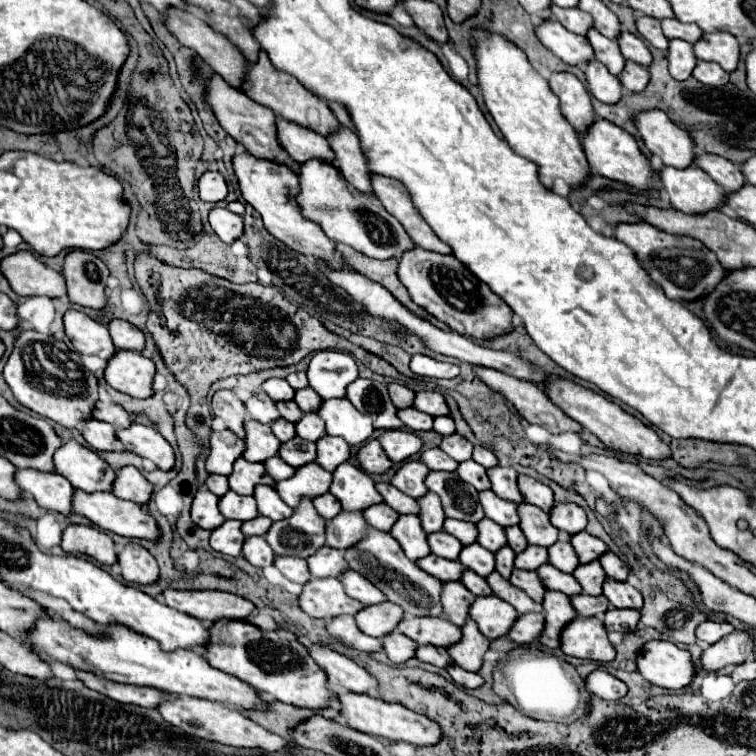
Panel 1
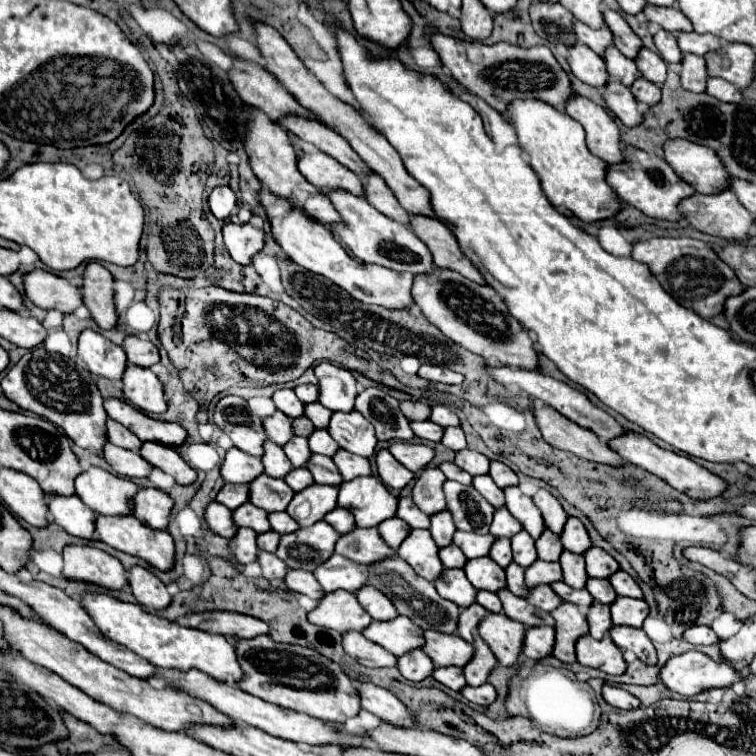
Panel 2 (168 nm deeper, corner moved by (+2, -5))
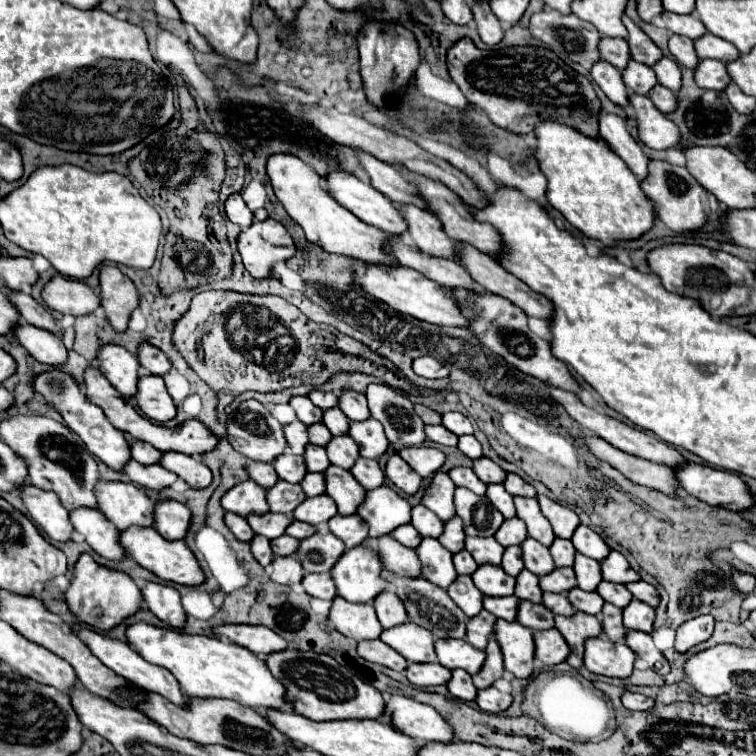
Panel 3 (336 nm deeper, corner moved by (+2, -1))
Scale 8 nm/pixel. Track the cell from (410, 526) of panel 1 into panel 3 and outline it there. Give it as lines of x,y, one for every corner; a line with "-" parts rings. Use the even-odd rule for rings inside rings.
425,537
417,549
417,555
423,563
423,573
427,581
439,585
441,589
447,589
457,579
453,555
437,539

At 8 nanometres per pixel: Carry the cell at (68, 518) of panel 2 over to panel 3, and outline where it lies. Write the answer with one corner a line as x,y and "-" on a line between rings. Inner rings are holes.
77,509
71,511
71,521
75,525
75,531
85,537
85,541
91,545
95,553
109,561
121,561
127,557
127,551
123,549
119,541
119,529
99,511
95,509

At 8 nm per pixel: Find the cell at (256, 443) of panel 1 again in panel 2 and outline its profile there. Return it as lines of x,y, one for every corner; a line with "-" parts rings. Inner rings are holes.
265,441
263,443
263,449
265,449
265,453
263,453
261,461
263,461
265,473
269,477
285,477
285,473
289,473
293,469
291,461
285,457
283,449
277,443

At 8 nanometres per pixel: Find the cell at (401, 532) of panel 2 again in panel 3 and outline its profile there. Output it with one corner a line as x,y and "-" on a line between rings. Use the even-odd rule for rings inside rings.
403,525
401,529
395,529
395,531
391,533
391,537
393,537
395,541
399,541
401,545
409,547
409,549
417,549
419,543
421,543
421,539
423,539
423,537
417,533
417,529
413,529
413,525

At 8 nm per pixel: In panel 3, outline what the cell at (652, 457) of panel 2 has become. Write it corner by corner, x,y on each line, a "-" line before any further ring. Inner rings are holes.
687,463
685,469
675,469
681,487
713,507
723,507
729,511
747,511
755,505
743,479
735,473
713,469
707,465

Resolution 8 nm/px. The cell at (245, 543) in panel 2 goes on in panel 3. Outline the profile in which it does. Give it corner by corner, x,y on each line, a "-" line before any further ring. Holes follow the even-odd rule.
255,535
253,541
251,541
251,551
255,555
255,559
267,567
271,561
273,561
273,551
271,551
271,541
267,537
261,537
261,535

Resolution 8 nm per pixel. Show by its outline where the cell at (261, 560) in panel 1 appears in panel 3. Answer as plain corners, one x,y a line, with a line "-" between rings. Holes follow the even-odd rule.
275,557
269,567
269,577
281,585
295,585
301,583
301,579
305,577
305,569
295,557

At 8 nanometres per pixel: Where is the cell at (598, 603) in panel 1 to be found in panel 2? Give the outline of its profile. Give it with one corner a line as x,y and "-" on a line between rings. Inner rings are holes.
593,601
591,607
587,609
587,623
589,623
589,633
595,639
601,639
609,631
609,625
613,625
609,617
609,605

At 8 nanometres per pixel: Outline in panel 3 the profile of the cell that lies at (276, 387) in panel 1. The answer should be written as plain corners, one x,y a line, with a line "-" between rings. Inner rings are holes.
293,397
289,405
295,409
299,421
303,421
305,425
315,425
315,423
323,421
323,409
317,409
309,401
309,397

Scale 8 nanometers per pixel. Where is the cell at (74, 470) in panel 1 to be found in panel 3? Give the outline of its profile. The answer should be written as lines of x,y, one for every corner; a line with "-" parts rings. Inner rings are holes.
97,483
97,501
101,513
115,523
119,531
129,527
153,527
155,501
151,501
143,489
133,483

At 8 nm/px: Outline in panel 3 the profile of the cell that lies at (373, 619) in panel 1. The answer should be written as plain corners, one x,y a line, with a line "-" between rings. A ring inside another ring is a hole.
415,623
397,625
381,633
381,641
399,651
411,663
433,663
435,657
435,639
427,629
421,629

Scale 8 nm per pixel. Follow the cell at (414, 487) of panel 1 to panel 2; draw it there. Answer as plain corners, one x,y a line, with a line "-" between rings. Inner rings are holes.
425,467
419,473
419,477
415,479
413,501
423,513
433,515
433,513
439,513
441,509
447,507
443,491
441,491
443,481
445,481
445,475
433,467

